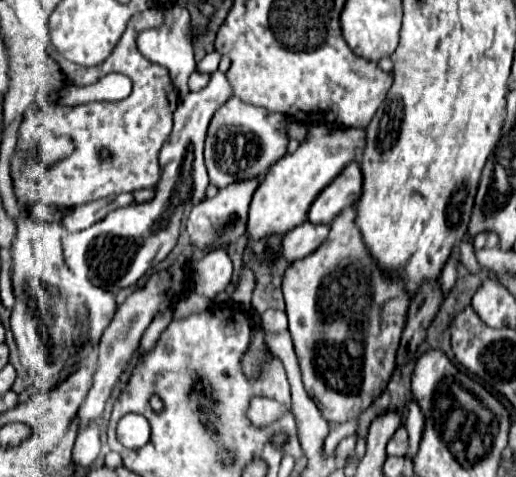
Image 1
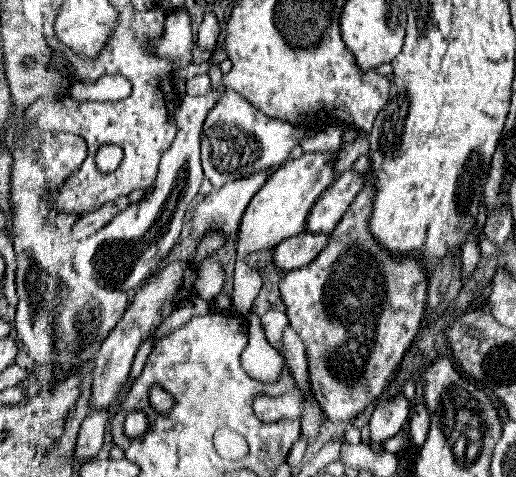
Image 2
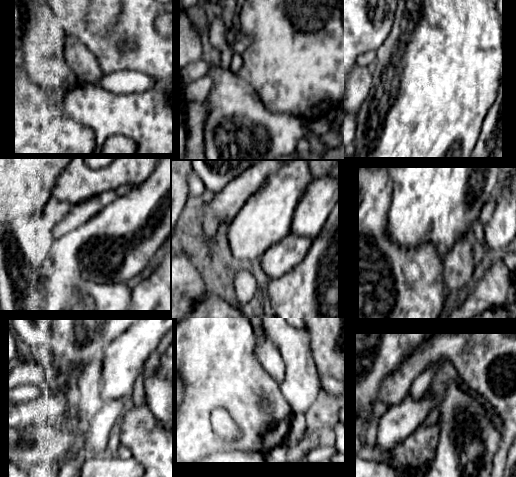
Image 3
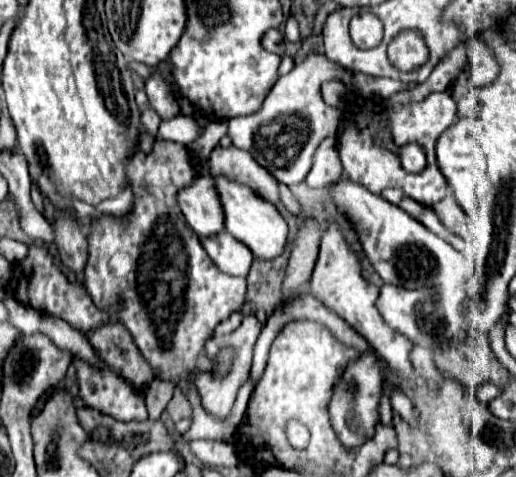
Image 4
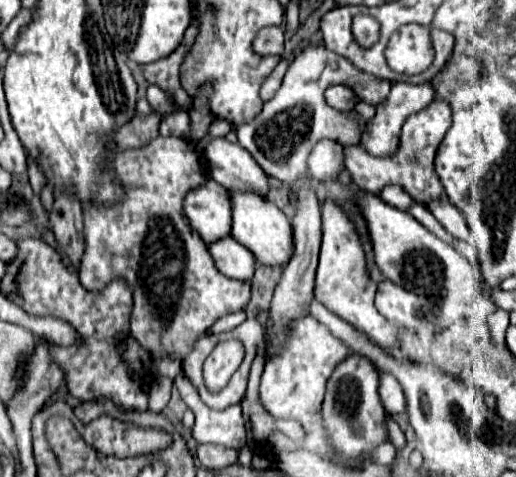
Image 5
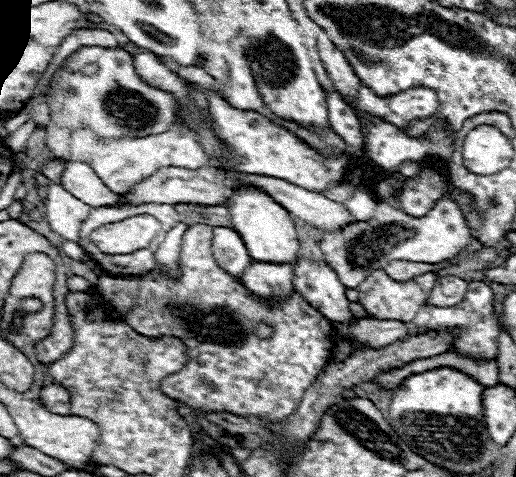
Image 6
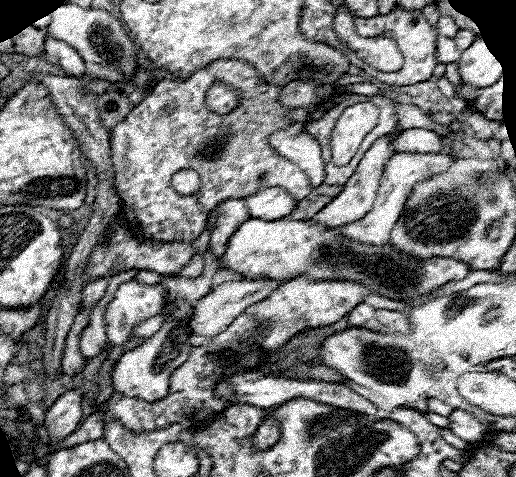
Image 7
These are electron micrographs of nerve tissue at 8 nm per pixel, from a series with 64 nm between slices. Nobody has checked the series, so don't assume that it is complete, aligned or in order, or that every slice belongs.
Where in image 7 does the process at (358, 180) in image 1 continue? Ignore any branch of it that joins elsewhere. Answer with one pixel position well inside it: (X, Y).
(224, 218)

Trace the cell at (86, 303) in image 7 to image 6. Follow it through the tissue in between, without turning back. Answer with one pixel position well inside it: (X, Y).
(374, 335)

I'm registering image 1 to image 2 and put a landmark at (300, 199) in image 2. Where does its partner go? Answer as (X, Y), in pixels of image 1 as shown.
(299, 192)

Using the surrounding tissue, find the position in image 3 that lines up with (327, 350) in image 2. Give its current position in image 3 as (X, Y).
(325, 334)

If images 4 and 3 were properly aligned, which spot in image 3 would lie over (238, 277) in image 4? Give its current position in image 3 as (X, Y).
(271, 282)

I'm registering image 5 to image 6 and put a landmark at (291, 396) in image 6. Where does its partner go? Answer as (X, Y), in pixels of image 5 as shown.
(117, 159)

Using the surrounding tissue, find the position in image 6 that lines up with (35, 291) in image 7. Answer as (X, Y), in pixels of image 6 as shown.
(451, 368)

